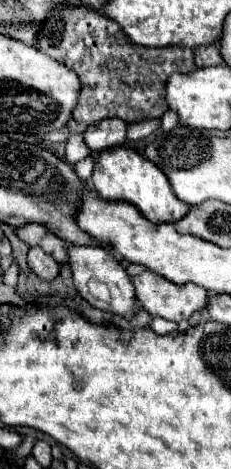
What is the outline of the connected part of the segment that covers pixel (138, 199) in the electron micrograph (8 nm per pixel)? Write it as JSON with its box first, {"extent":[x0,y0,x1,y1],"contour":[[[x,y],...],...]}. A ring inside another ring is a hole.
{"extent":[92,146,190,222],"contour":[[[126,146],[108,148],[98,154],[92,174],[92,186],[102,198],[126,200],[134,204],[150,222],[178,222],[178,218],[182,218],[190,210],[190,206],[182,202],[174,194],[174,190],[170,190],[170,182],[158,170],[158,166],[154,166],[154,162],[150,162],[138,150]]]}

